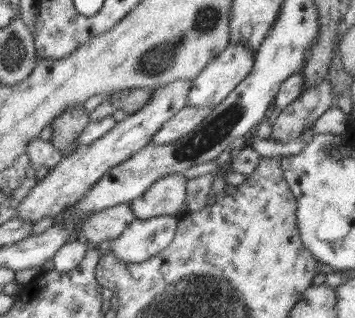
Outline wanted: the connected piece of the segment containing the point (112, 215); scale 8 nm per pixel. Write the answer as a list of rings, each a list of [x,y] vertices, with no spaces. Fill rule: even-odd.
[[[121,203],[94,212],[82,225],[78,237],[101,245],[114,240],[134,222],[135,216],[129,204]]]

